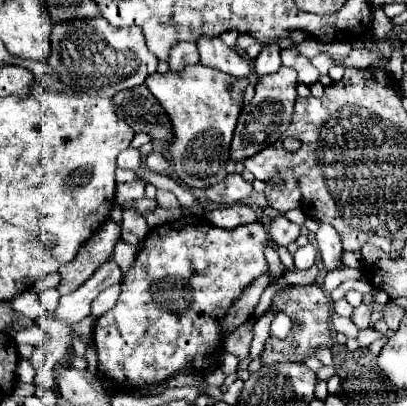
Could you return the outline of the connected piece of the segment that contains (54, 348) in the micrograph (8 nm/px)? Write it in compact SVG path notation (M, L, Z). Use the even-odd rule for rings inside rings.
M43 312L37 318L37 324L45 334L45 342L35 346L35 352L29 358L37 370L35 386L53 388L55 366L69 354L71 348L71 328L65 322L59 322L55 312Z

